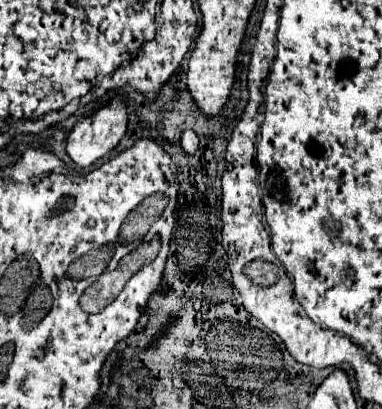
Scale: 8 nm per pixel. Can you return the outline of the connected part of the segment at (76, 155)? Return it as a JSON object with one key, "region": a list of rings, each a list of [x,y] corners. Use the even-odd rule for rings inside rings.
{"region":[[[113,99],[93,115],[77,121],[67,137],[67,155],[79,167],[89,167],[105,157],[127,131],[127,107],[121,99]]]}

